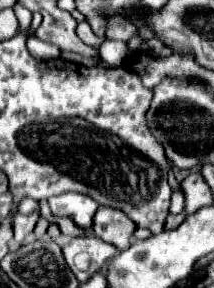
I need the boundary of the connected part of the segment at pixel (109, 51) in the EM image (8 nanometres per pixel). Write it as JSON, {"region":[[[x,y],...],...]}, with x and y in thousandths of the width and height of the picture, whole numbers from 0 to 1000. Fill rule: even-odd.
{"region":[[[500,142],[481,163],[463,163],[463,191],[491,219],[509,219],[528,233],[537,226],[565,233],[603,205],[603,163],[575,142]]]}

